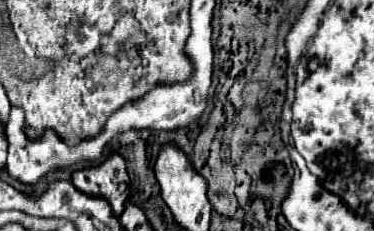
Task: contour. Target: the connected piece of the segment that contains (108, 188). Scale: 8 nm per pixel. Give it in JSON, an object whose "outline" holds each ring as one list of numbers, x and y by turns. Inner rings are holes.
{"outline":[[113,152,101,164,73,172,73,184,87,194,99,194,109,200,111,208,121,214,123,204,129,198,129,176,125,160]]}

